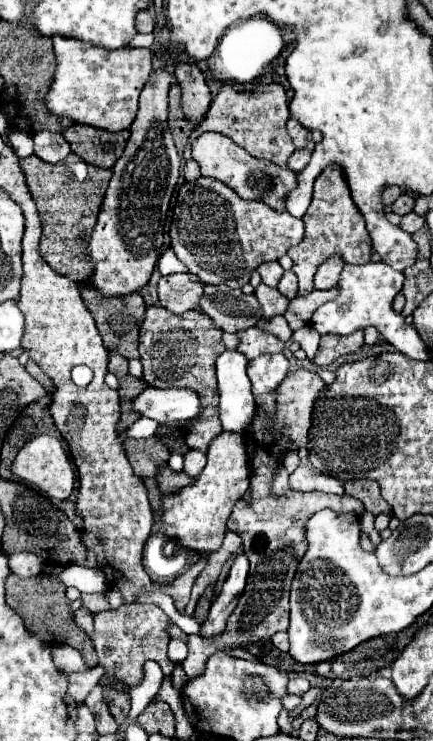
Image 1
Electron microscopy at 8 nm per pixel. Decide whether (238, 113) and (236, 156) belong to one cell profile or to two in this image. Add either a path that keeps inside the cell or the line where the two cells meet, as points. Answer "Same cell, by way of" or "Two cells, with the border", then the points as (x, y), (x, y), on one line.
Two cells, with the border (200, 134), (216, 132), (226, 135), (236, 145), (248, 151), (250, 155), (275, 164)

